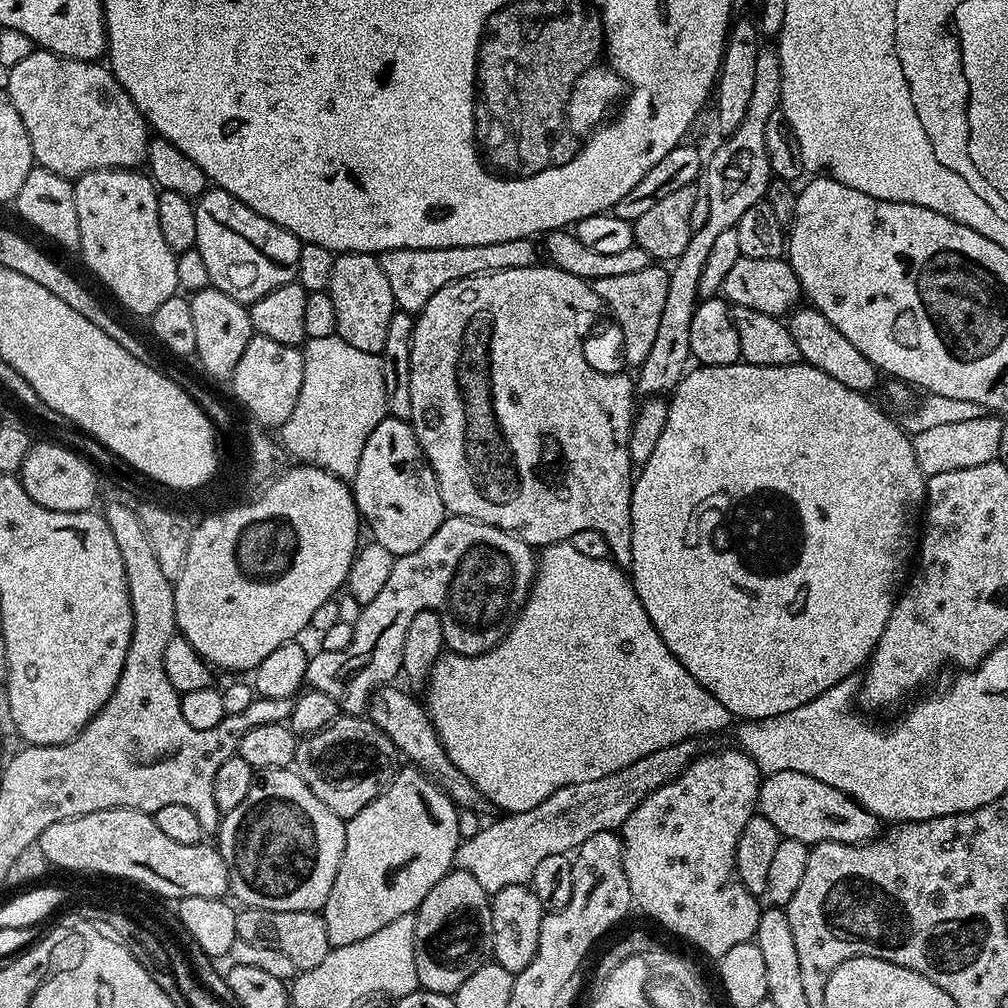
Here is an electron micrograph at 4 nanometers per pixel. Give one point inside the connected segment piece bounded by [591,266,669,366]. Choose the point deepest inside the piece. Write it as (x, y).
(636, 300)

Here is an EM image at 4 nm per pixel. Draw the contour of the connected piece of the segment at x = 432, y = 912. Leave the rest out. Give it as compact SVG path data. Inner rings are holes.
M453 870L447 872L422 898L416 909L416 929L414 930L414 962L418 970L418 985L425 992L437 992L443 996L452 996L492 956L492 902L490 893L474 879L474 874Z

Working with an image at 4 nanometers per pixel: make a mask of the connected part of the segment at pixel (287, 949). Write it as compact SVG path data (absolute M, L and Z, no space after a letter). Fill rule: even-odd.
M241 907L236 914L236 938L246 942L258 942L258 946L274 946L282 950L294 962L300 972L314 970L322 963L332 947L326 934L326 922L320 912L306 910L262 910L261 908Z

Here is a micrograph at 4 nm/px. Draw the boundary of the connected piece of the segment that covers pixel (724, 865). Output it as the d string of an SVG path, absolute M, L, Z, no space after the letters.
M739 747L724 748L709 756L697 755L686 771L654 790L619 829L624 842L624 869L633 905L657 920L668 932L689 940L708 956L719 958L739 944L749 943L758 930L762 904L742 886L736 873L736 847L742 826L757 811L762 779L760 767Z

